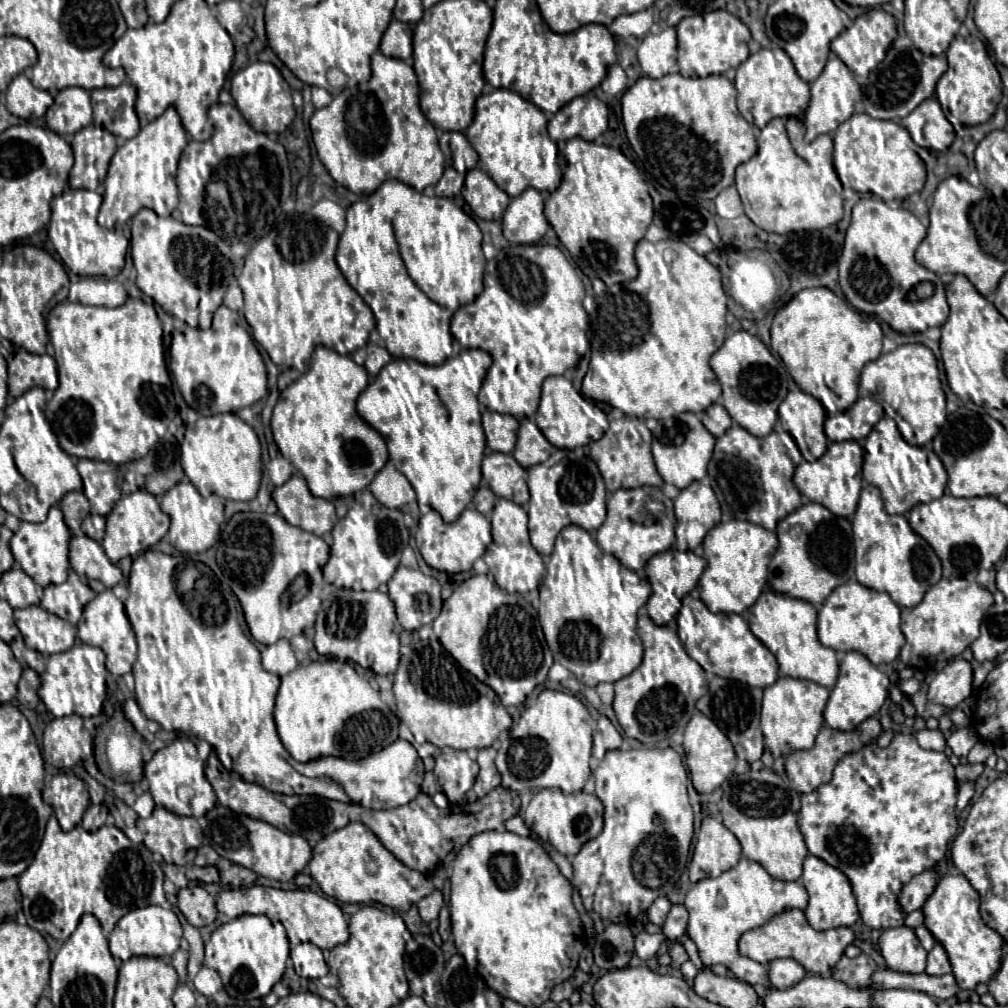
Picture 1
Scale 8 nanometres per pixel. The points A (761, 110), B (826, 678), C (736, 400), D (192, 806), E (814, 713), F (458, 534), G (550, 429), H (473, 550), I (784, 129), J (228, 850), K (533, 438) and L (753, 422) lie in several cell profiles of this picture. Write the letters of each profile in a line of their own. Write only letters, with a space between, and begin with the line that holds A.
A
B
C L
D
E
F H
G
I
J
K

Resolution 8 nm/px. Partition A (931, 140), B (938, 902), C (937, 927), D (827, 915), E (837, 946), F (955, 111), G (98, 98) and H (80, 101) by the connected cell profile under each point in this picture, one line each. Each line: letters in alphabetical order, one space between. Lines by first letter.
A
B C
D
E
F
G
H

